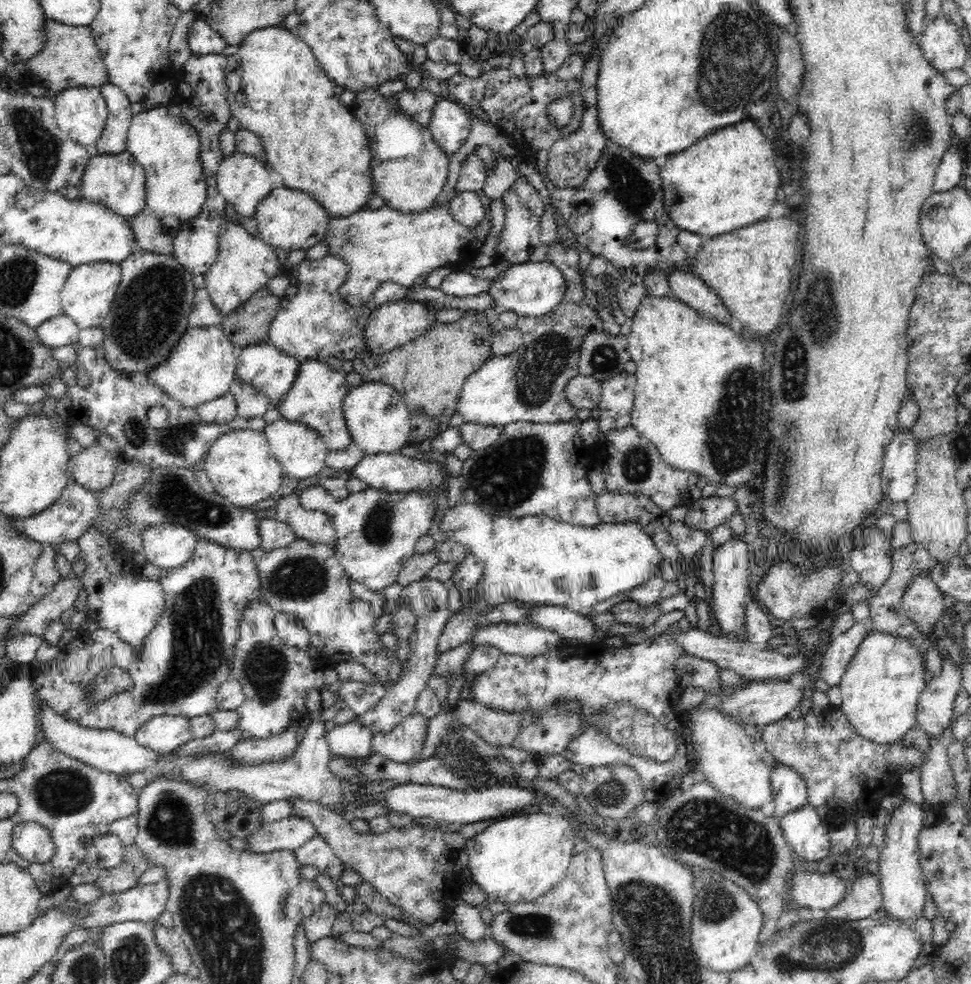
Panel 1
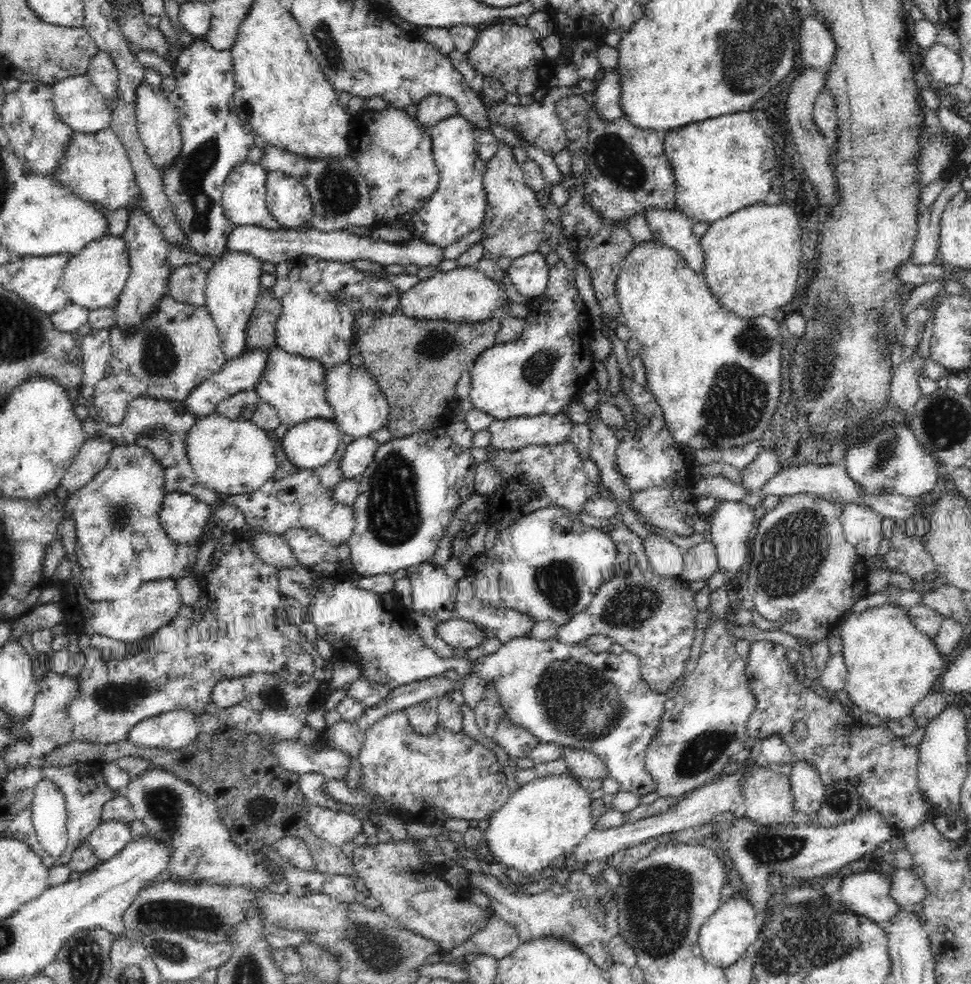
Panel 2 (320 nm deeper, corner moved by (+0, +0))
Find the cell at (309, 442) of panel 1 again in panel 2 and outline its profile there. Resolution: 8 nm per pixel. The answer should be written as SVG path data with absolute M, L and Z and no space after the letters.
M310 419L289 427L280 442L294 466L310 470L334 458L341 435L333 419Z

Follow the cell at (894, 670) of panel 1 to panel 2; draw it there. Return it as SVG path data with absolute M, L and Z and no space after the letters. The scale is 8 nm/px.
M888 603L863 611L846 617L839 624L842 653L847 666L845 690L858 713L873 712L887 720L910 716L914 705L922 700L926 693L933 692L936 678L944 672L942 655L938 652L933 639L916 629L905 607Z

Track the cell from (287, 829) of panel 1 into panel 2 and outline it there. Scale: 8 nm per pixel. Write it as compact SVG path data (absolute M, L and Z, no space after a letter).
M313 806L309 808L305 820L312 833L336 847L352 841L356 834L362 832L364 824L359 813L344 807L333 811L326 807Z

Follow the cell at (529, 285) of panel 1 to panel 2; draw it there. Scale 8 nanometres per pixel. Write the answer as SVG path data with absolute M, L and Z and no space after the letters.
M538 251L513 260L505 274L516 290L524 296L540 296L548 286L548 264L546 257Z

